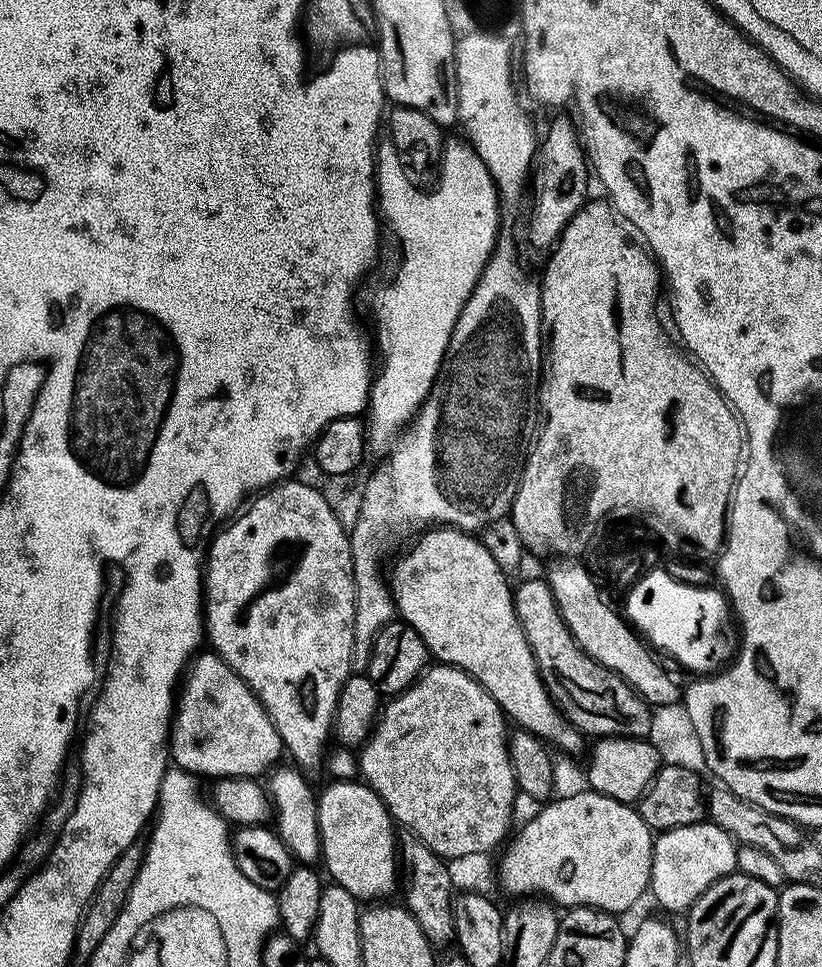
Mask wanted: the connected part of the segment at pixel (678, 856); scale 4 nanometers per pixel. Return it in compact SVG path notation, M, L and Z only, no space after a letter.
M711 822L692 824L683 829L680 845L668 856L664 864L663 839L652 841L652 883L650 896L653 896L668 912L680 912L691 909L710 886L714 886L724 876L731 876L737 871L737 841L726 830Z

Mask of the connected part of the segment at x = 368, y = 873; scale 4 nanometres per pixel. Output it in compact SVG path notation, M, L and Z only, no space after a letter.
M332 782L329 785L324 793L319 793L316 805L322 864L336 879L333 881L357 901L380 902L391 897L388 895L396 884L396 872L398 876L398 839L388 807L367 783Z

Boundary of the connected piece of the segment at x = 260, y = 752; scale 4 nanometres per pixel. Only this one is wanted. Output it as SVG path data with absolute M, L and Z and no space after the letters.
M201 651L191 661L178 692L174 719L170 724L171 763L183 772L191 772L197 778L203 778L203 776L212 776L211 778L263 777L277 763L275 760L282 756L284 743L280 741L278 730L270 722L266 710L260 705L260 700L256 697L256 693L248 687L248 683L222 657L217 656L215 651L207 651Z

